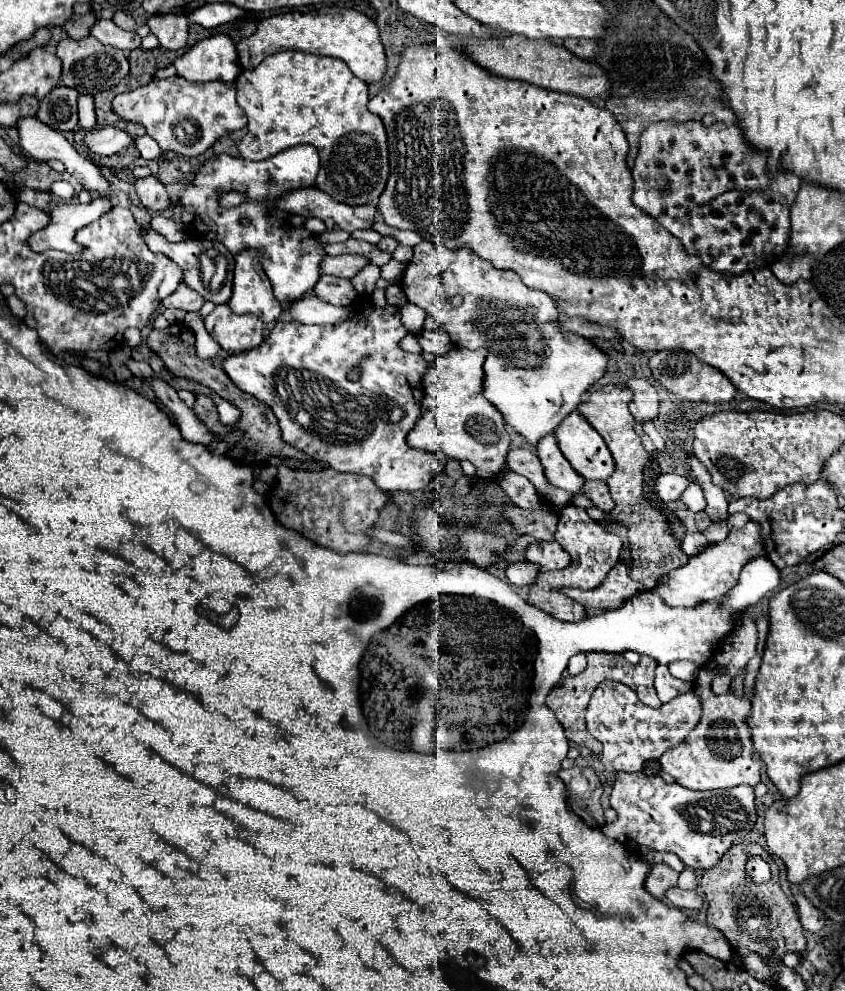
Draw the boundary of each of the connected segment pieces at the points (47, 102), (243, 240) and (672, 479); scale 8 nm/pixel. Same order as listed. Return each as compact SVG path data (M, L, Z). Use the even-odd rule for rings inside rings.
M56 86L56 90L52 90L52 94L48 94L40 102L38 120L58 132L74 132L78 128L76 100L78 100L76 90Z
M310 144L288 148L260 162L220 154L206 160L198 168L192 184L178 194L178 200L184 210L192 212L210 226L210 232L214 232L216 240L224 244L228 252L240 254L244 250L260 250L260 266L270 278L276 298L288 306L292 300L304 298L318 282L320 260L326 252L318 244L316 236L304 228L304 216L278 210L274 208L274 202L292 190L314 186L318 170L318 150ZM230 190L246 194L248 200L232 208L224 208L220 204L220 194ZM244 218L248 220L246 226L242 224Z
M662 474L662 476L656 478L654 494L664 504L670 504L670 502L674 502L674 500L680 498L680 494L684 492L684 486L688 486L686 476L680 476L680 474Z

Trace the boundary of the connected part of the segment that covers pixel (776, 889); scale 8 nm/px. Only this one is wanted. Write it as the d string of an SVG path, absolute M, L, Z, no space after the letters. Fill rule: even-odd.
M734 844L718 866L704 870L700 886L708 900L708 926L718 928L738 956L746 956L750 952L758 952L762 958L784 956L786 952L796 952L798 956L804 954L806 938L796 908L780 888L778 864L760 844ZM750 856L762 856L768 862L772 870L770 882L756 884L746 876L746 860Z

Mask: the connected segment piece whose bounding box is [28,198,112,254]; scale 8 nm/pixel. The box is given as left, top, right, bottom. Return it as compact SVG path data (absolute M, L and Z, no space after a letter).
M94 198L90 204L58 204L50 208L50 222L34 232L28 238L28 246L36 252L46 250L64 250L64 252L80 252L80 246L74 241L76 230L92 224L104 212L112 208L110 198Z

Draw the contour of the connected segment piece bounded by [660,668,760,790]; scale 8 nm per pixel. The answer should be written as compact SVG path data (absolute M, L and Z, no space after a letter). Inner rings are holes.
M700 670L698 680L694 684L694 690L700 696L704 710L700 724L688 734L688 738L682 744L662 754L662 770L672 774L678 784L692 790L718 790L740 784L756 786L760 782L760 764L754 758L750 732L744 724L744 716L750 712L752 694L736 696L732 692L726 692L722 696L716 696L710 688L712 678L714 670Z

